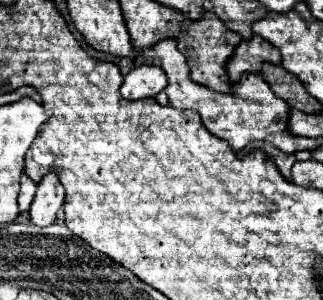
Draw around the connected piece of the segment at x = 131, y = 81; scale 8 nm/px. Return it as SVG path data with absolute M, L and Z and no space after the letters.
M139 66L125 76L125 82L121 86L121 94L127 96L127 100L155 98L155 94L165 90L165 86L167 86L167 76L161 68Z

